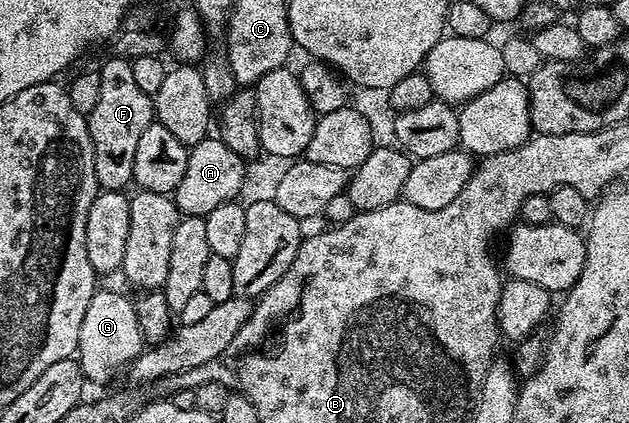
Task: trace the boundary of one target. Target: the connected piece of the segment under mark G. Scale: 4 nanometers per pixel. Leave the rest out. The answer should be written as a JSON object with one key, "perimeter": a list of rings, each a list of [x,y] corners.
{"perimeter":[[[94,291],[91,298],[91,306],[87,306],[87,314],[83,314],[83,326],[79,330],[79,346],[75,353],[76,359],[81,365],[86,381],[90,385],[105,384],[113,380],[117,375],[124,373],[132,364],[133,359],[143,350],[141,331],[139,330],[139,318],[132,299],[128,300],[121,292]]]}

